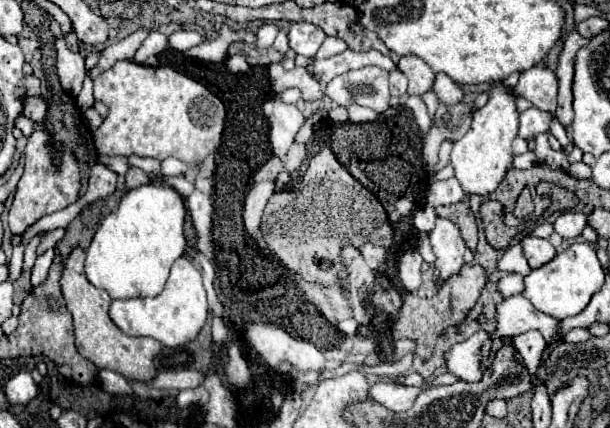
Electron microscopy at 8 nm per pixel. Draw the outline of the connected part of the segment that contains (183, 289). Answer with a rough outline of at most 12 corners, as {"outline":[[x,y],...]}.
{"outline":[[174,261],[152,299],[116,299],[110,319],[166,347],[196,339],[208,319],[202,273]]}

